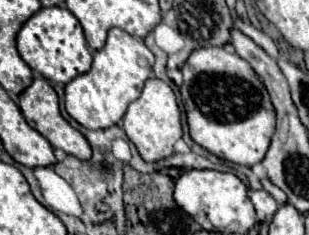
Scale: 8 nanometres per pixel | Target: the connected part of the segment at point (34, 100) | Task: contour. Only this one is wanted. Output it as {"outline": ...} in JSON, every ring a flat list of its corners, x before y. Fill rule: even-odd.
{"outline":[[36,76,34,82,18,96,18,106,20,106,20,110,22,110,24,118,26,118,26,122,28,122,34,130,38,130,54,148,60,148,60,150,64,150,66,154,76,156,78,160,90,160,90,158,92,158,92,148,90,148,88,140,86,140,76,128,72,128,72,126,62,118,60,108,58,108,58,96,56,96,54,88,48,84,46,78]]}

